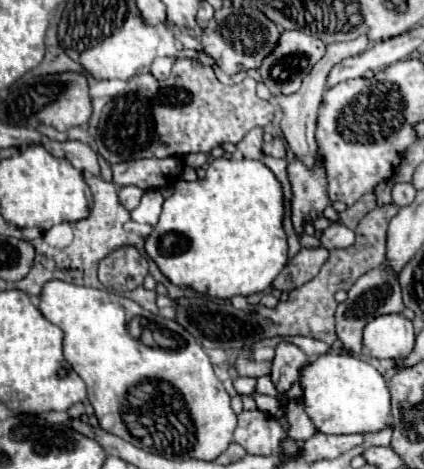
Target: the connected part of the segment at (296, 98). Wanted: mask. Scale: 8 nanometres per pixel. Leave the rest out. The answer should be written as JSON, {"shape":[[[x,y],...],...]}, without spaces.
{"shape":[[[359,37],[355,41],[345,41],[345,43],[331,43],[327,45],[327,53],[325,57],[313,67],[313,71],[303,79],[303,85],[297,93],[293,95],[279,95],[279,97],[273,97],[271,101],[277,103],[283,111],[283,119],[281,119],[281,129],[283,129],[283,135],[285,135],[285,141],[289,143],[289,149],[293,151],[295,159],[301,161],[305,167],[313,169],[317,167],[319,163],[319,155],[317,155],[317,143],[315,143],[315,119],[317,119],[317,107],[321,103],[321,95],[325,91],[325,85],[327,85],[327,75],[329,71],[343,59],[347,57],[353,57],[357,53],[363,53],[365,49],[369,47],[369,41]]]}

